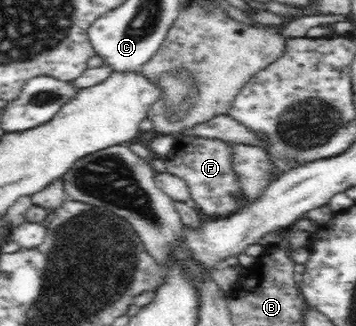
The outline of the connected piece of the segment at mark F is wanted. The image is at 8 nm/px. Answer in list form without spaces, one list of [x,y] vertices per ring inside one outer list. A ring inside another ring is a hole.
[[[184,135],[175,139],[173,148],[164,156],[166,172],[182,178],[189,187],[190,198],[203,217],[225,217],[239,212],[249,202],[239,186],[237,173],[231,164],[233,148],[221,139]]]

